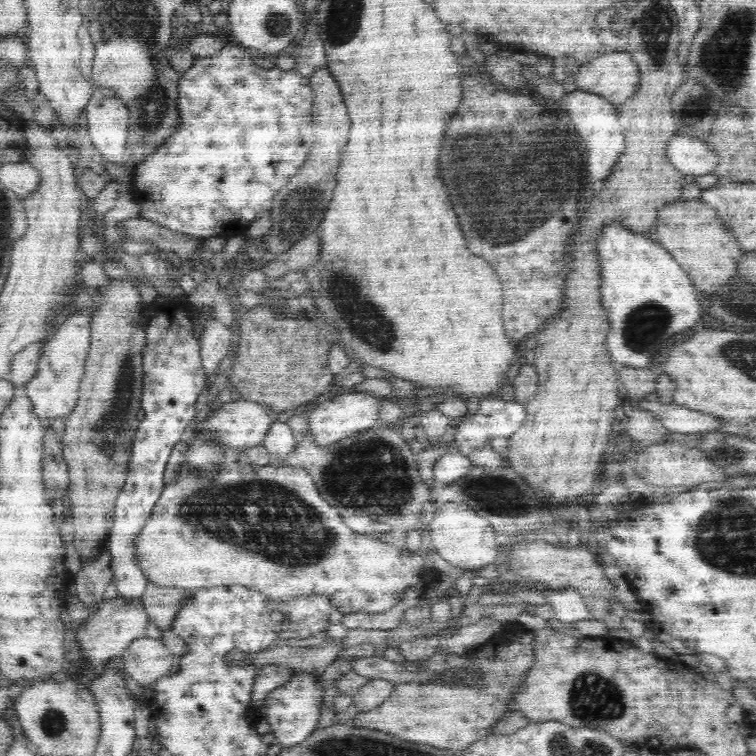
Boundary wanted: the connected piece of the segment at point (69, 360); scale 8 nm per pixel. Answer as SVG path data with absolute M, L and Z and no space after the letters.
M88 311L75 312L57 326L52 336L38 347L38 370L34 378L22 387L39 420L60 418L66 421L70 412L76 408L85 360L90 348L92 317Z

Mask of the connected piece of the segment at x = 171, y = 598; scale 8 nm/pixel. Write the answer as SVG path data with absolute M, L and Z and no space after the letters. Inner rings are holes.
M149 582L140 599L142 599L142 605L146 607L149 620L162 631L168 631L172 627L178 610L182 608L182 602L184 600L188 602L188 598L192 596L194 592L190 589L165 588Z

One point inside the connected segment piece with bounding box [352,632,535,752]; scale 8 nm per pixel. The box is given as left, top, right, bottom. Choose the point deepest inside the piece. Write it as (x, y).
(444, 714)

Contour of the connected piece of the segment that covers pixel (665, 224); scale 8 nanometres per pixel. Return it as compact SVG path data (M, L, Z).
M680 200L661 206L648 235L662 245L682 266L696 290L714 292L722 286L741 284L737 276L738 260L745 253L734 233L718 216L717 210L697 201Z

